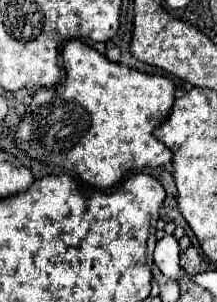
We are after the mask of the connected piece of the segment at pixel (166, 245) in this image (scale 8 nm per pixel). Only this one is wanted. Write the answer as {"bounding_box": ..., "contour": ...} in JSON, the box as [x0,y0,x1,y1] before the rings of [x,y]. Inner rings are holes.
{"bounding_box":[154,235,184,281],"contour":[[[166,235],[164,239],[158,241],[156,251],[154,251],[154,265],[170,279],[178,281],[180,277],[184,277],[184,269],[180,267],[180,249],[178,249],[178,241],[174,235]]]}

